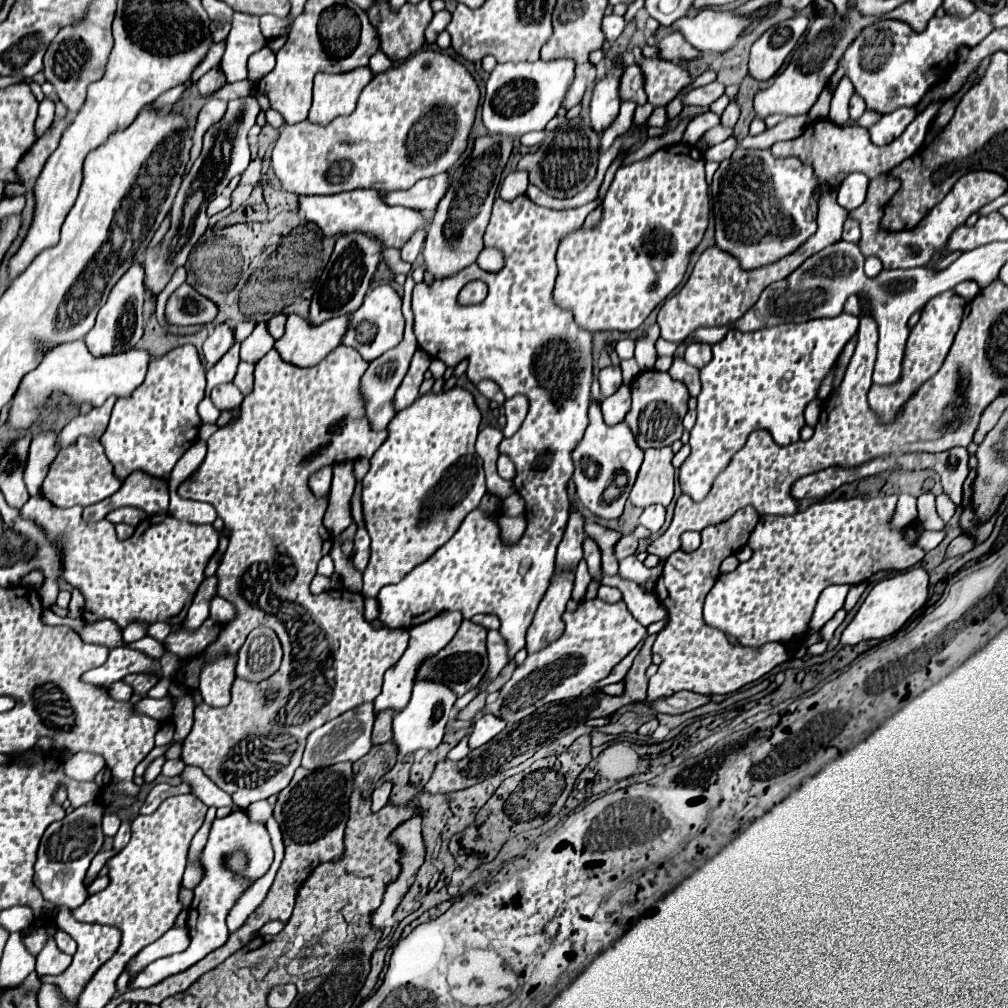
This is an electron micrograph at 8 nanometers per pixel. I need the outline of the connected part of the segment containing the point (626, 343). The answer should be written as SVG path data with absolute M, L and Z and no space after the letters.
M622 339L616 343L616 353L620 359L630 359L630 357L634 357L634 347L636 347L636 341Z

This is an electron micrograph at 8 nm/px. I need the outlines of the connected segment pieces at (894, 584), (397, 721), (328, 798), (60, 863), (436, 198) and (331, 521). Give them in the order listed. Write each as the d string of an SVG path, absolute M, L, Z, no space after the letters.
M914 567L908 571L898 571L896 575L890 575L882 581L878 581L860 609L856 611L854 619L848 623L848 627L840 635L842 645L856 645L864 639L882 639L892 633L896 633L918 609L924 607L928 601L928 573L922 567Z
M416 681L410 703L406 705L406 709L396 713L392 721L392 733L394 733L392 743L396 745L398 755L416 753L418 749L434 751L444 737L454 701L456 701L456 695L446 685L436 685L430 681Z
M348 761L336 763L336 765L330 765L324 769L316 769L316 771L308 771L304 767L298 767L294 773L294 779L290 781L288 787L284 787L278 793L278 801L274 805L274 819L278 821L278 825L282 829L286 853L284 853L282 865L276 873L276 879L270 887L266 899L246 919L246 923L240 929L230 933L228 941L220 949L208 953L208 957L200 959L196 965L192 965L184 973L170 975L164 981L152 985L148 989L126 991L128 999L134 1003L140 1003L140 1001L162 1003L162 999L188 989L188 985L192 985L204 971L210 971L212 967L220 965L226 957L230 957L234 951L244 947L264 923L274 921L274 919L286 923L292 915L292 909L294 909L294 897L296 897L300 885L304 883L304 879L312 873L312 869L316 869L316 865L320 865L324 861L334 861L342 855L342 847L344 847L342 839L344 839L344 829L346 829L346 821L348 821L350 793L352 793L352 763L348 763Z
M92 801L88 805L74 809L62 821L52 823L44 831L40 847L38 847L38 859L34 865L34 871L36 871L34 885L40 889L40 893L46 901L52 901L54 907L66 905L66 907L74 909L76 905L82 905L84 899L88 897L84 877L90 867L90 861L100 851L102 841L104 841L102 815L104 815L104 809L100 809L100 805L96 805L96 801Z
M440 173L432 179L420 179L414 187L406 191L390 191L388 203L390 205L404 205L404 207L414 207L414 209L424 209L424 211L434 211L440 203L440 197L450 187L450 177L448 173Z
M352 461L334 465L330 501L328 501L328 511L324 515L324 525L332 535L342 533L352 523L350 499L354 495L354 487L356 487L356 479L354 479Z

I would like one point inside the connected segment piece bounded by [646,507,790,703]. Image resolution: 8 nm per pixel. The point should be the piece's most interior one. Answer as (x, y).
(696, 657)

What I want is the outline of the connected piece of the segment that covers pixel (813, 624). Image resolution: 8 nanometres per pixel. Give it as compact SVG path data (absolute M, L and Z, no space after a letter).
M832 585L820 593L814 615L810 619L810 627L808 627L812 633L818 631L820 625L824 625L838 609L844 607L846 593L848 593L848 585Z

